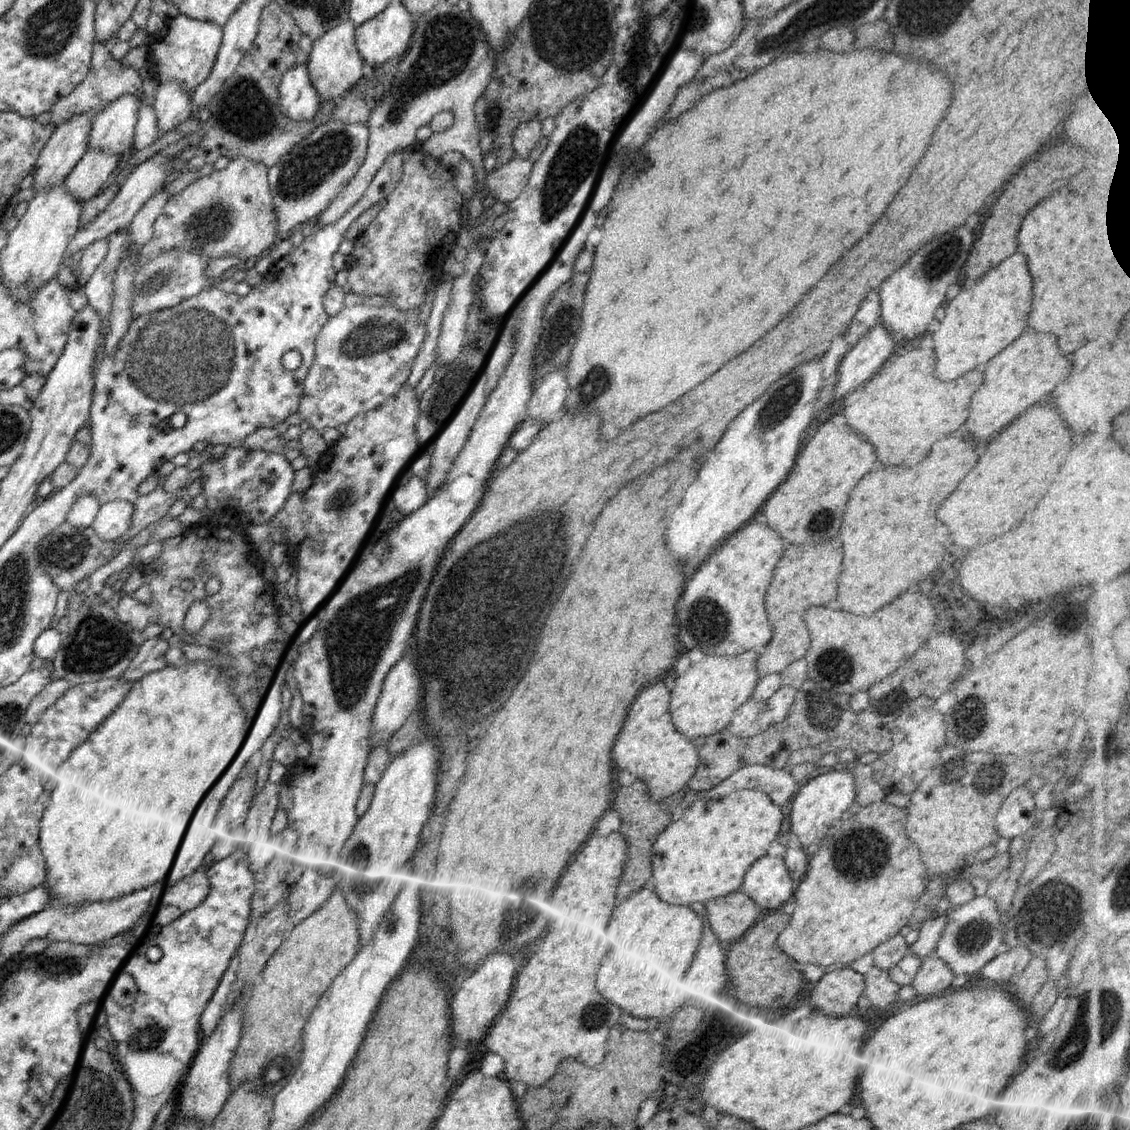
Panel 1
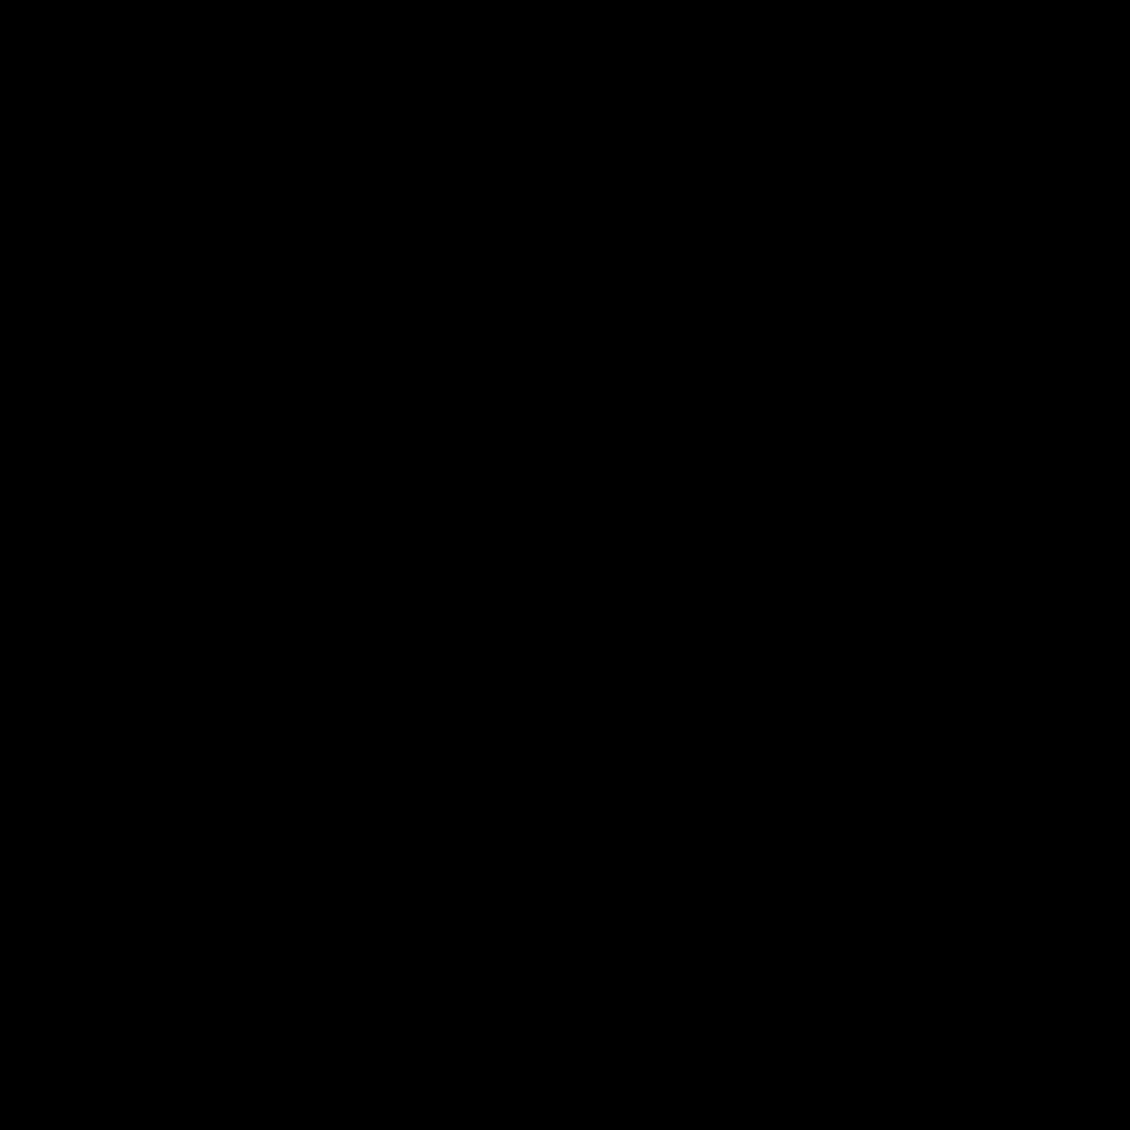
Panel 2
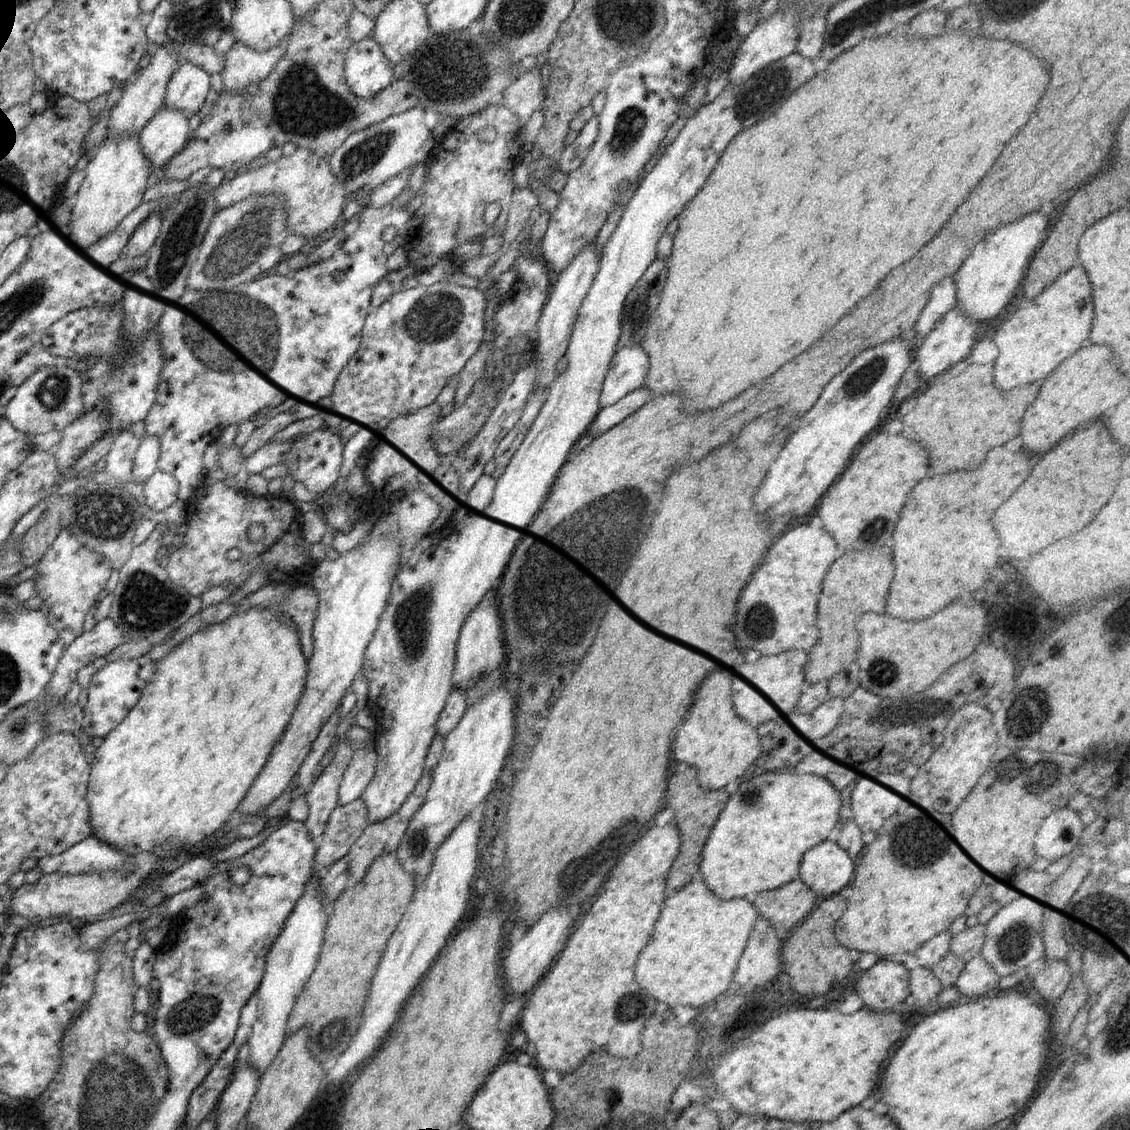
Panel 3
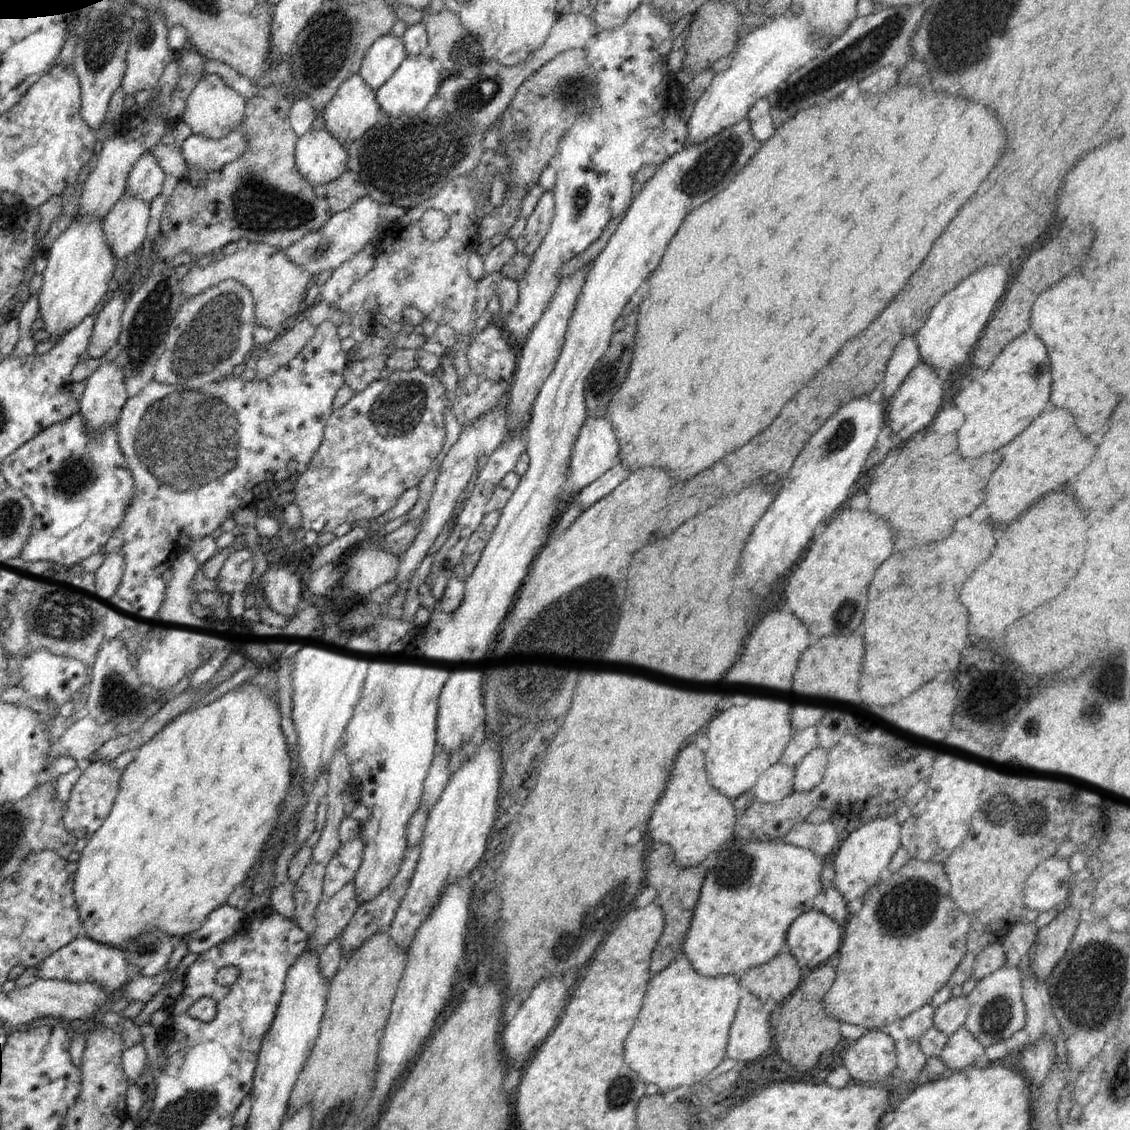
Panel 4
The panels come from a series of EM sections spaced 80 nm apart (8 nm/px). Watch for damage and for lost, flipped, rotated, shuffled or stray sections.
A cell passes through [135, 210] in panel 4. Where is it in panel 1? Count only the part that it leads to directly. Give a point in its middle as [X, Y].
[97, 169]

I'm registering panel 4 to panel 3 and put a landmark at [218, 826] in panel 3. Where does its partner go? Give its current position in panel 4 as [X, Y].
[202, 928]

